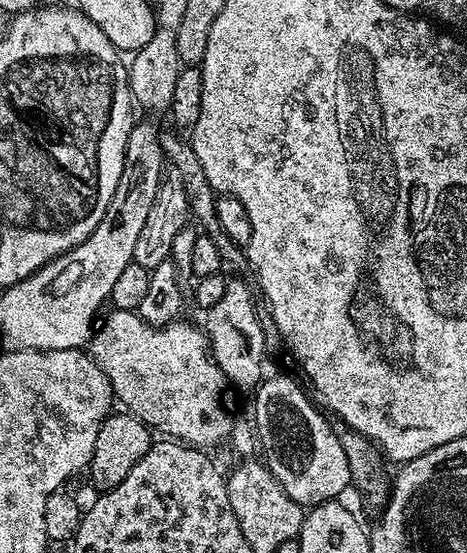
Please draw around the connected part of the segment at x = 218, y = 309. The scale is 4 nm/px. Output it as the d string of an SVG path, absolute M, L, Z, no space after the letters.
M228 279L226 293L222 295L218 305L214 305L206 312L208 327L206 334L208 346L212 352L213 361L220 366L233 388L251 392L260 386L265 378L264 372L264 330L260 324L260 315L252 304L252 291L240 279Z

